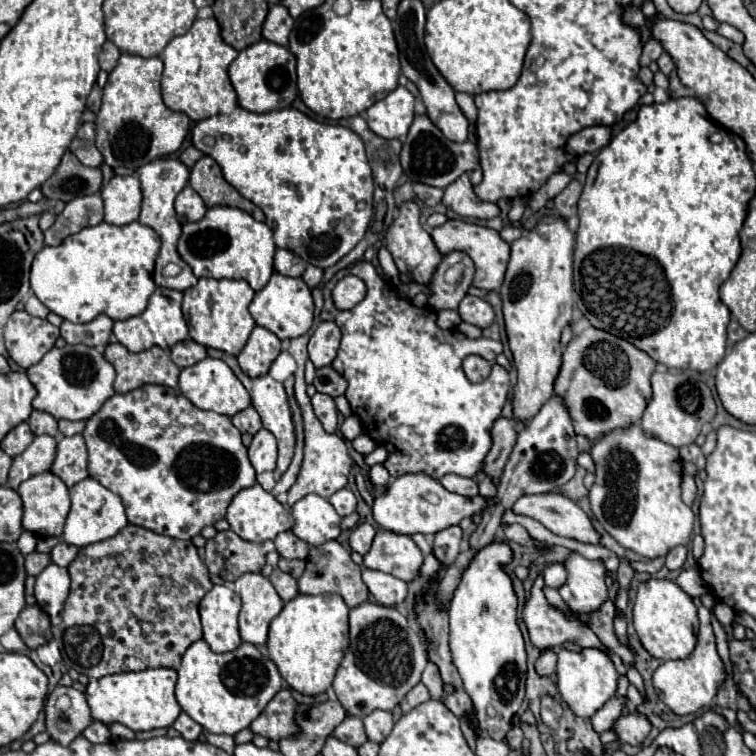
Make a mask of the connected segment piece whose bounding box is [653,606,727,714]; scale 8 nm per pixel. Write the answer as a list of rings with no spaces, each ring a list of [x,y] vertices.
[[[705,606],[699,608],[699,622],[701,622],[701,628],[699,628],[699,634],[697,634],[697,646],[695,646],[693,654],[689,658],[685,658],[685,660],[667,660],[653,674],[653,686],[655,686],[657,694],[659,694],[659,698],[675,714],[693,714],[693,712],[701,710],[703,706],[711,704],[717,690],[727,680],[723,660],[717,654],[715,634],[713,634],[711,620],[709,620],[709,610]]]

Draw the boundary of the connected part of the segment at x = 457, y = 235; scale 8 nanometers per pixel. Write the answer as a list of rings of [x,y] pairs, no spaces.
[[[447,220],[443,226],[433,228],[431,238],[443,256],[451,254],[453,250],[461,250],[461,252],[469,254],[469,258],[475,264],[475,278],[473,278],[475,288],[485,288],[485,290],[501,288],[501,282],[505,280],[507,262],[509,262],[509,244],[499,236],[499,232],[495,232],[493,228],[487,228],[487,226],[473,224],[473,222]]]

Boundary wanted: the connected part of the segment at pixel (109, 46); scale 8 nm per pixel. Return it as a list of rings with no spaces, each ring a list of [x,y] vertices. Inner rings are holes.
[[[107,40],[107,42],[103,44],[101,54],[99,54],[99,66],[101,66],[101,70],[111,72],[111,70],[117,66],[119,56],[121,56],[121,52],[117,50],[117,46],[115,46],[113,42],[109,42],[109,40]]]

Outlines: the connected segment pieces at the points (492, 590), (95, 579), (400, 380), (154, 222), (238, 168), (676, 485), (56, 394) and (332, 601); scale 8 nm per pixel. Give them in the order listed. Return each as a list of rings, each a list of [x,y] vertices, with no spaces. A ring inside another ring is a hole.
[[[493,540],[485,550],[473,554],[473,562],[465,568],[457,590],[449,602],[449,648],[453,654],[453,664],[457,666],[463,686],[475,704],[475,730],[479,736],[489,736],[493,740],[503,740],[509,732],[511,716],[517,714],[523,696],[525,696],[525,678],[527,678],[527,654],[521,628],[517,624],[517,594],[513,590],[513,580],[505,572],[505,564],[513,560],[513,550],[507,542]]]
[[[127,524],[113,538],[83,546],[67,570],[71,576],[71,592],[63,608],[65,614],[61,614],[63,624],[91,624],[99,630],[105,642],[103,660],[97,666],[91,666],[89,678],[139,672],[159,666],[177,670],[183,652],[203,636],[199,624],[199,602],[213,588],[213,584],[211,574],[191,540],[175,540],[153,530]]]
[[[359,260],[351,264],[351,268],[339,270],[323,288],[323,298],[325,306],[321,312],[321,320],[331,320],[337,322],[337,326],[343,332],[339,352],[333,360],[333,370],[337,370],[347,382],[349,388],[345,392],[353,414],[359,416],[363,422],[365,434],[381,442],[381,446],[391,448],[387,450],[389,456],[383,462],[383,466],[389,470],[391,476],[401,476],[401,474],[429,474],[435,480],[441,480],[445,474],[459,474],[465,478],[477,476],[481,470],[483,458],[491,448],[491,426],[499,418],[501,408],[507,400],[509,388],[511,388],[511,378],[509,372],[493,364],[489,378],[485,378],[479,384],[471,384],[463,370],[461,362],[469,354],[479,354],[487,358],[489,362],[495,362],[495,358],[503,352],[501,342],[489,340],[489,338],[479,338],[471,340],[463,332],[457,330],[441,330],[437,326],[437,314],[429,306],[415,306],[411,300],[399,298],[397,288],[387,282],[373,264]],[[345,274],[355,274],[367,284],[367,294],[365,298],[351,310],[337,310],[333,300],[331,300],[331,290],[335,284],[345,276]]]
[[[157,158],[145,166],[139,168],[139,180],[141,180],[141,190],[143,190],[143,206],[141,206],[141,216],[139,216],[139,222],[153,228],[161,241],[161,247],[158,257],[155,262],[153,270],[153,280],[155,284],[163,288],[171,288],[171,290],[187,290],[189,286],[195,286],[197,284],[197,278],[191,268],[179,258],[177,254],[177,240],[181,236],[181,224],[175,216],[175,208],[173,208],[173,202],[175,202],[175,196],[185,188],[187,180],[189,180],[189,170],[185,168],[185,164],[181,164],[179,160],[173,160],[173,158]],[[169,264],[179,264],[183,268],[183,272],[175,278],[165,278],[163,275],[163,269]]]
[[[237,106],[229,116],[221,114],[197,122],[191,142],[221,166],[225,180],[241,196],[263,210],[277,248],[291,250],[307,264],[325,270],[337,264],[365,236],[373,216],[373,178],[363,140],[353,130],[340,124],[317,122],[295,108],[255,114]]]
[[[633,424],[593,442],[591,458],[595,462],[595,484],[589,490],[589,504],[605,532],[649,560],[665,556],[675,546],[689,544],[695,516],[681,500],[683,464],[679,448],[645,436],[641,426]]]
[[[83,344],[51,348],[41,362],[27,370],[31,384],[37,388],[37,396],[33,400],[33,408],[53,414],[53,418],[61,420],[89,420],[103,406],[107,398],[115,394],[113,380],[115,368],[105,360],[105,356],[97,348],[89,348]]]
[[[297,594],[273,618],[269,626],[267,652],[275,662],[281,678],[305,696],[317,696],[331,688],[337,666],[349,646],[349,608],[337,594],[307,596]]]

